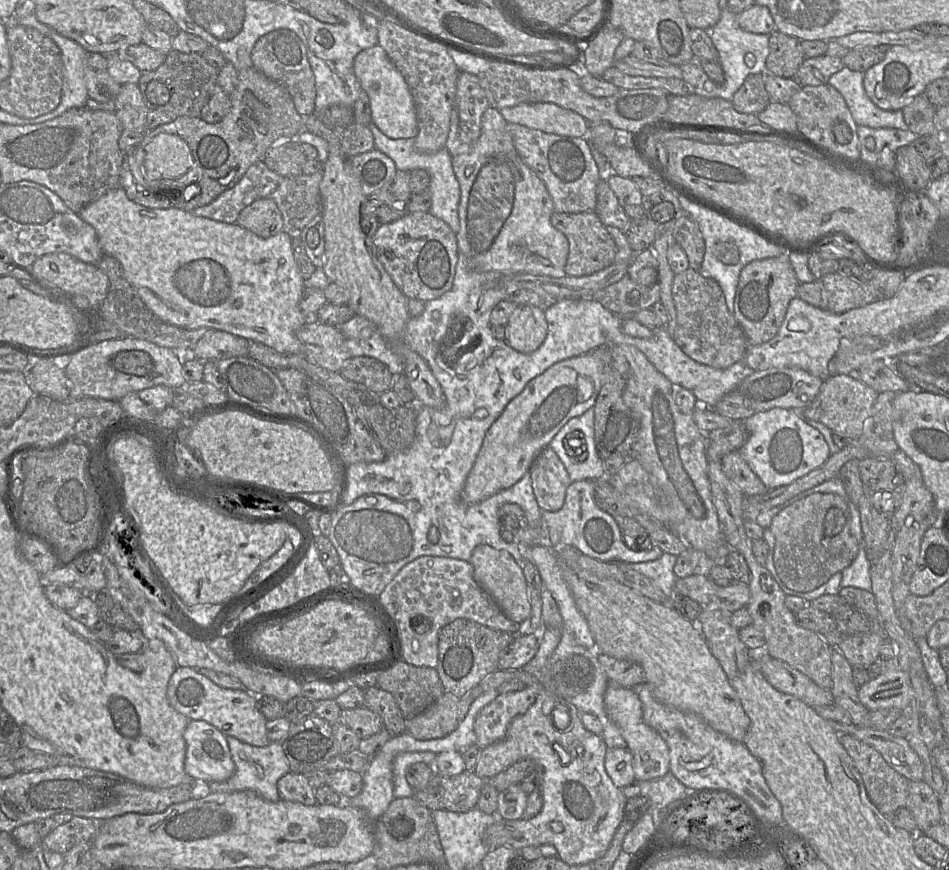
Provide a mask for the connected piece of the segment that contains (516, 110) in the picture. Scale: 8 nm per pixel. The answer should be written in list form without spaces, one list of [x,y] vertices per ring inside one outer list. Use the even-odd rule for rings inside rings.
[[[521,103],[500,110],[508,123],[517,123],[549,134],[586,137],[588,121],[576,112],[553,103]]]

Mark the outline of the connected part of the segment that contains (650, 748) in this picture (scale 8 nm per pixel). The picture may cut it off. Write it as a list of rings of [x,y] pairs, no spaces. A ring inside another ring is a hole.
[[[608,680],[604,694],[604,706],[611,721],[619,727],[627,749],[633,756],[635,778],[639,781],[653,780],[670,772],[668,745],[654,729],[645,723],[637,690],[621,687]]]

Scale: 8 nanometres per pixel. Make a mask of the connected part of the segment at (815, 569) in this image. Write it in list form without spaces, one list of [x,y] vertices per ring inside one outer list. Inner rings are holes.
[[[813,493],[782,509],[772,519],[769,529],[775,536],[774,569],[780,581],[797,592],[811,592],[836,573],[849,567],[857,556],[861,543],[851,531],[851,514],[846,501],[834,493]]]

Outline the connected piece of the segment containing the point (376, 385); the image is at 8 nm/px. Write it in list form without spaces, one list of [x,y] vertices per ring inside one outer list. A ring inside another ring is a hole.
[[[351,357],[339,373],[348,380],[364,385],[373,394],[381,394],[392,388],[392,373],[389,368],[372,357]]]

